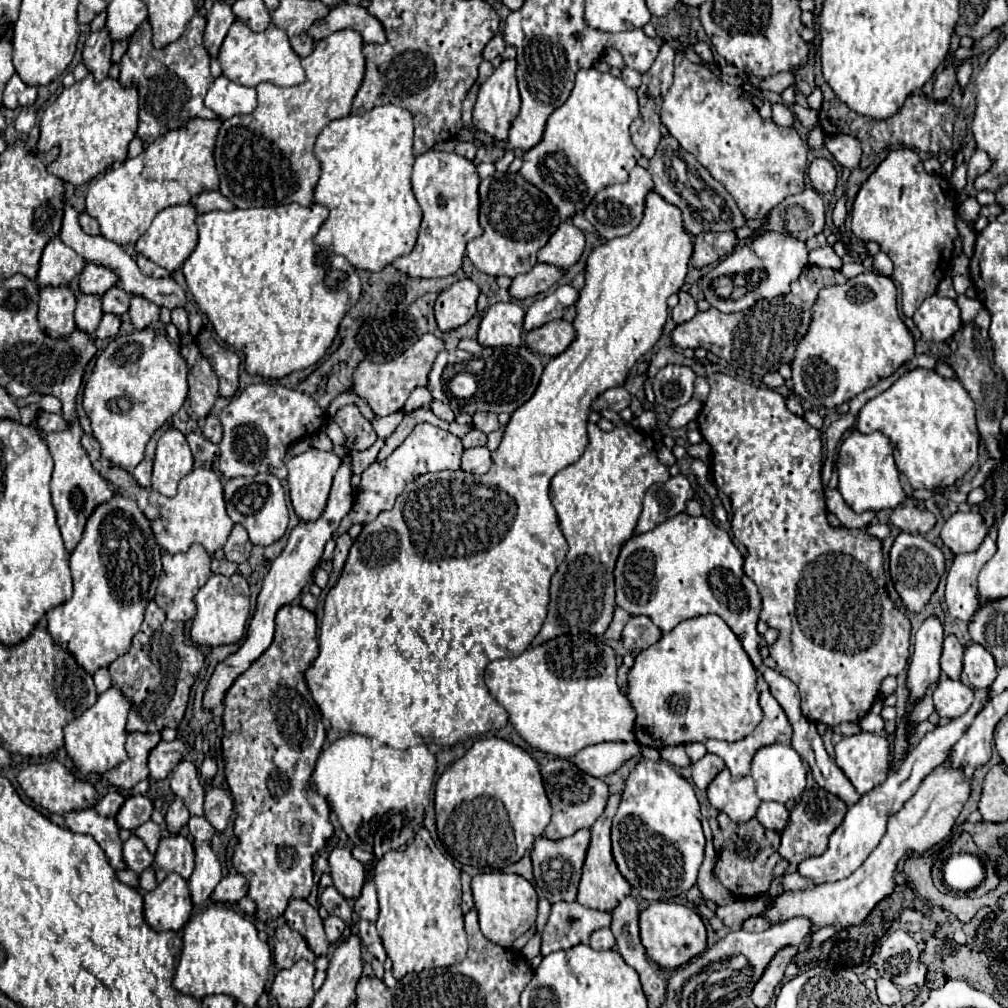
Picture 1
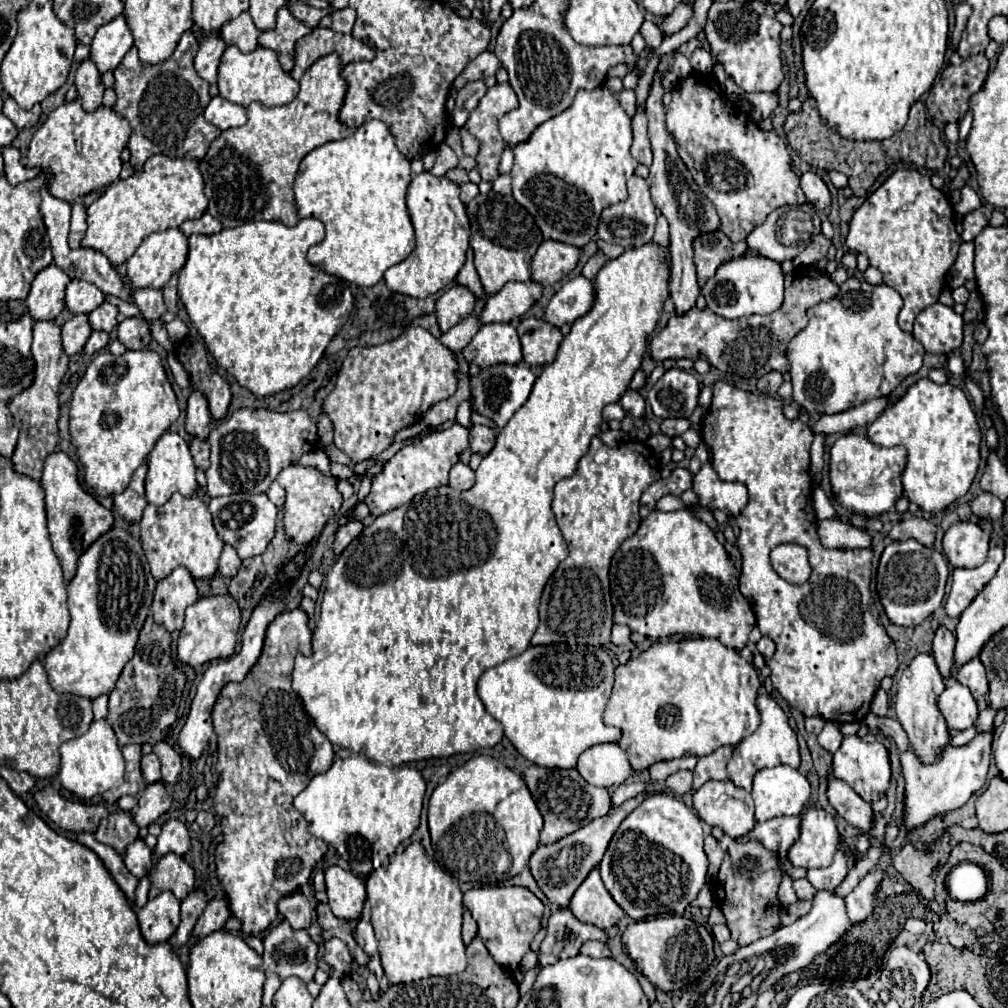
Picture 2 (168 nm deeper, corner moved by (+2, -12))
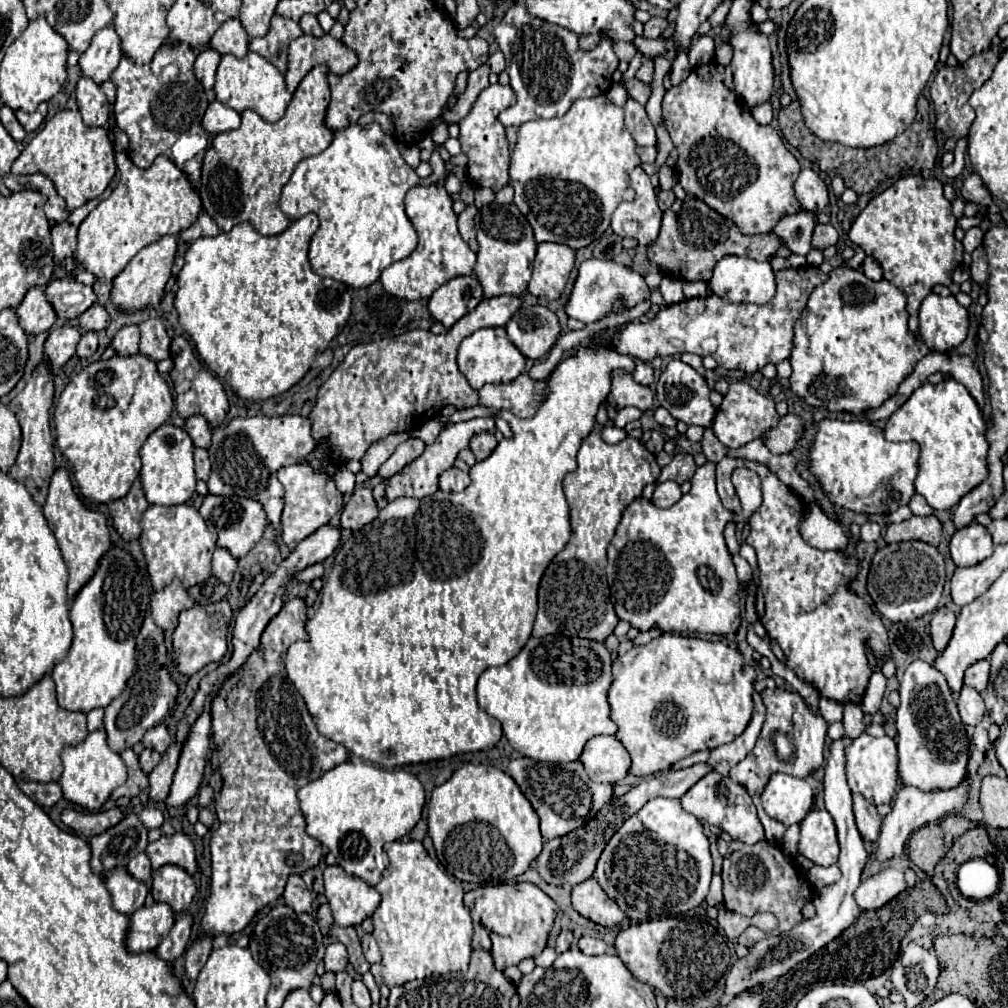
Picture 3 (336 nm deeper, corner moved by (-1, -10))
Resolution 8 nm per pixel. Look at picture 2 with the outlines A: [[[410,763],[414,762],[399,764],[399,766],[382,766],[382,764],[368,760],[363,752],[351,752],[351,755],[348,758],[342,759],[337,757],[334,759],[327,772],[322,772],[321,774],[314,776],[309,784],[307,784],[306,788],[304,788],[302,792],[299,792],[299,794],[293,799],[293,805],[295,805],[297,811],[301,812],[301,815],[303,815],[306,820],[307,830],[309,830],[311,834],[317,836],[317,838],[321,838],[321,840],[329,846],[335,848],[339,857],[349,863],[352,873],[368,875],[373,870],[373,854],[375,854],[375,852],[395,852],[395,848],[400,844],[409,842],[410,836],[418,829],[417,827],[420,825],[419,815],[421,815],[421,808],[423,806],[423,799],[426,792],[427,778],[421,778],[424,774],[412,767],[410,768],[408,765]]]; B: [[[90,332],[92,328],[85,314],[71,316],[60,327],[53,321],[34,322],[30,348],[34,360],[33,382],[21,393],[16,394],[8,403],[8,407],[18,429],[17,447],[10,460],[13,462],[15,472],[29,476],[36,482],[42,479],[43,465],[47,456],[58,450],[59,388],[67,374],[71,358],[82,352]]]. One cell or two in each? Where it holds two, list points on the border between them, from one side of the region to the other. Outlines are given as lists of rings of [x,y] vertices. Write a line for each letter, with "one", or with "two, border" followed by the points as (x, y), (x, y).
A: one
B: two, border (60, 326), (62, 350), (70, 358)

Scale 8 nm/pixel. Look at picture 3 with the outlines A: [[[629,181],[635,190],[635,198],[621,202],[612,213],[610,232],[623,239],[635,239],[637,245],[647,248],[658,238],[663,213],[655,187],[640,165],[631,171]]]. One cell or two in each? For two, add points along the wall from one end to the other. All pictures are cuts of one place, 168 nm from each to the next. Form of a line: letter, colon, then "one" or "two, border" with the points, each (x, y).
A: one

